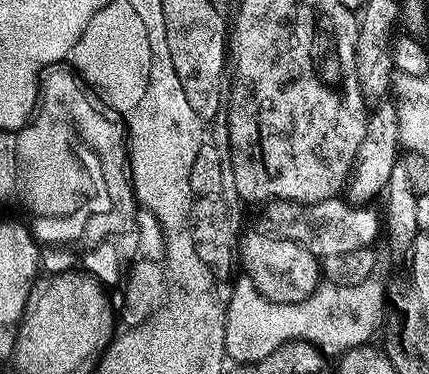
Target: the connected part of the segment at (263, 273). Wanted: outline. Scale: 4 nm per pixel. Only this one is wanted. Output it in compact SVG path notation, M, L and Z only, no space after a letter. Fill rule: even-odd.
M262 230L242 233L237 245L237 260L243 263L242 275L247 276L269 302L299 302L315 292L315 287L321 283L321 264L313 253L297 242L270 236Z

